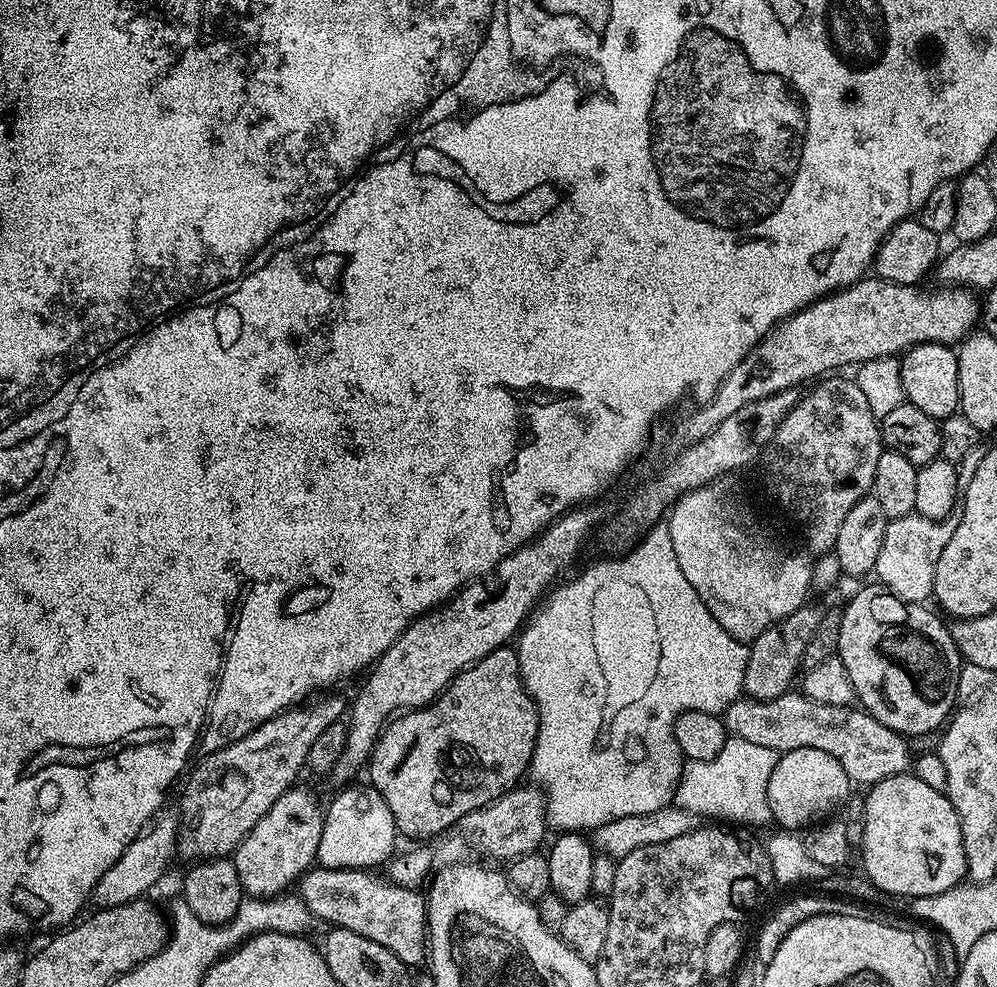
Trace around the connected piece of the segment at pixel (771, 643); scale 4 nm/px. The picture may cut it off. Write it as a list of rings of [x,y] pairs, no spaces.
[[[812,602],[805,603],[803,608],[794,610],[786,618],[782,618],[774,626],[770,626],[756,640],[751,641],[746,662],[746,678],[744,679],[745,697],[753,700],[769,700],[778,698],[783,692],[793,687],[792,679],[801,671],[804,663],[804,651],[811,642],[814,630],[818,628],[821,609],[816,609]]]

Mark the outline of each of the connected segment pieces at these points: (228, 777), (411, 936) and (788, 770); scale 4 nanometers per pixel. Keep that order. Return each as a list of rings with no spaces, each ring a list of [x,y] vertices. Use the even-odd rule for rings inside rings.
[[[336,690],[327,694],[317,695],[307,702],[278,712],[274,718],[262,722],[250,734],[238,738],[232,744],[209,752],[196,769],[191,769],[187,777],[188,785],[180,796],[180,812],[178,811],[178,827],[176,829],[176,850],[179,859],[187,862],[199,862],[205,858],[228,858],[235,852],[237,846],[254,830],[258,818],[282,798],[282,794],[297,783],[300,771],[305,771],[310,748],[318,736],[331,724],[337,723],[345,715],[349,707],[349,697],[339,696]]]
[[[313,866],[300,877],[298,895],[317,921],[328,923],[332,928],[354,930],[354,934],[362,934],[362,938],[370,938],[370,942],[378,942],[378,946],[386,946],[402,963],[415,966],[424,964],[426,960],[426,941],[428,938],[428,905],[423,891],[415,888],[403,888],[393,884],[387,878],[379,880],[376,874],[358,868],[322,868]]]
[[[813,748],[783,753],[769,780],[769,806],[773,821],[784,830],[807,829],[831,817],[835,808],[836,811],[843,809],[850,797],[848,788],[850,781],[846,770],[838,766],[838,758],[830,758],[830,754]]]

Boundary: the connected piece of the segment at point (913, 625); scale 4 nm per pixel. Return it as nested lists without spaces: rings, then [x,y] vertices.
[[[875,587],[862,589],[849,604],[843,605],[837,653],[842,666],[846,666],[846,674],[850,674],[856,700],[863,711],[905,738],[924,736],[936,727],[939,729],[957,707],[962,657],[952,641],[949,625],[944,625],[928,606],[907,604],[883,587]]]

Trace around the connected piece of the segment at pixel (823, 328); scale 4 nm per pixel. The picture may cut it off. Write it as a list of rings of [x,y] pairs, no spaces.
[[[861,278],[781,320],[726,374],[711,400],[701,403],[697,412],[677,418],[673,438],[681,440],[679,443],[684,446],[694,444],[726,422],[730,414],[742,410],[742,406],[750,406],[758,398],[770,398],[787,388],[799,389],[807,380],[815,381],[825,374],[844,370],[840,368],[851,369],[887,356],[899,357],[919,344],[959,345],[981,319],[981,301],[967,287],[923,292],[923,287],[914,284],[868,279]]]

